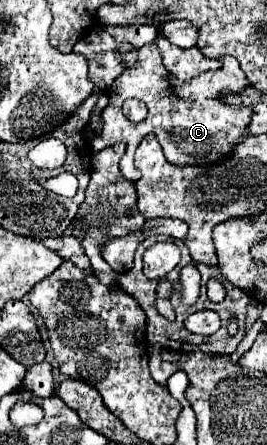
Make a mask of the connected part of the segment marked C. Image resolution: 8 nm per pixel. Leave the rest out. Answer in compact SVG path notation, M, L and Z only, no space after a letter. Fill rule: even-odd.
M150 42L148 46L142 46L137 51L135 65L124 71L123 79L114 80L112 88L108 90L110 102L102 114L102 122L104 122L102 136L92 140L90 144L92 150L98 152L116 142L126 142L128 150L120 160L120 170L122 170L122 176L132 182L140 178L140 172L134 166L134 152L136 152L136 146L142 142L142 138L148 134L156 134L166 160L176 166L206 166L228 158L228 154L232 154L232 146L236 146L240 138L248 136L246 128L250 122L250 110L248 108L228 110L228 104L220 100L220 94L222 92L238 94L248 86L248 78L240 70L236 58L226 56L226 58L220 58L220 62L224 64L222 70L202 72L200 76L188 82L180 82L164 68L162 56L158 54L158 48L154 42ZM126 98L138 98L148 104L148 118L144 122L134 124L124 118L122 108L118 106L122 106Z

